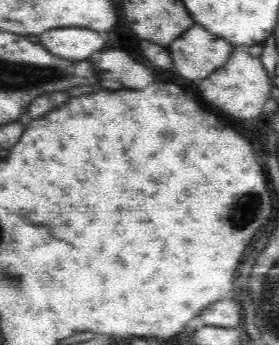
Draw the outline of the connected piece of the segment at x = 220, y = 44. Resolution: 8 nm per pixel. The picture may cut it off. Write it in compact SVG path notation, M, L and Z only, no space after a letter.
M193 25L191 30L185 30L179 38L175 38L168 46L171 58L175 62L177 72L183 78L189 80L201 80L201 78L211 77L215 70L225 66L233 54L233 45L223 38L215 36L210 30L205 30L203 26Z

